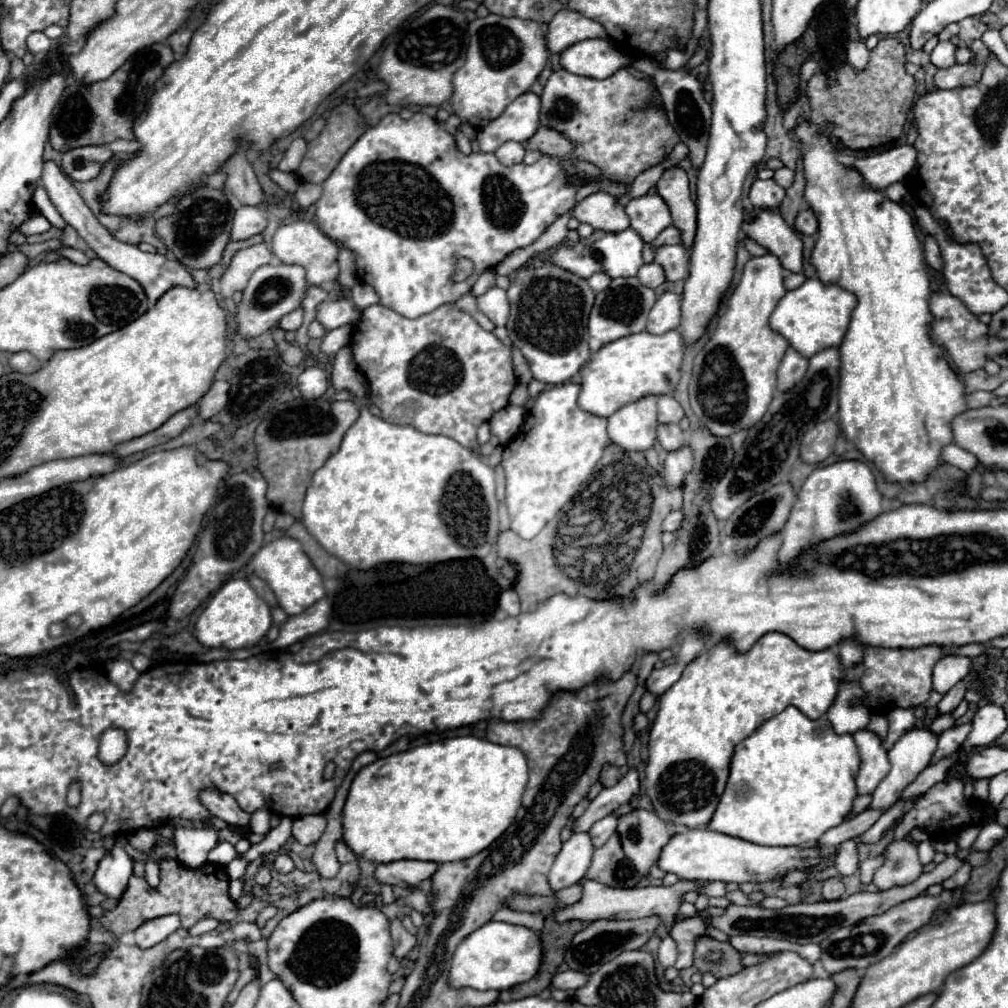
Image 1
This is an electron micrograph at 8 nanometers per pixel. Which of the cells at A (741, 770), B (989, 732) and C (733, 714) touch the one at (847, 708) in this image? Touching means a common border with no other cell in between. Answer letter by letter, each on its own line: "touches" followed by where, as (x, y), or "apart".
A: touches (834, 728)
B: apart
C: touches (834, 698)

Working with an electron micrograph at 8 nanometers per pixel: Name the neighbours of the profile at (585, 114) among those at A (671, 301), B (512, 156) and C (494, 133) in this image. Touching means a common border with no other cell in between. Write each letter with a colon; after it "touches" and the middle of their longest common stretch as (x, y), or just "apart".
A: apart
B: apart
C: touches (539, 111)

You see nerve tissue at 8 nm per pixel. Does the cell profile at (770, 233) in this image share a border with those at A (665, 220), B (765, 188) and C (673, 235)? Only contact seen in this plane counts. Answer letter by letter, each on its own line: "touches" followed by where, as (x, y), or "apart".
A: apart
B: touches (769, 208)
C: apart

